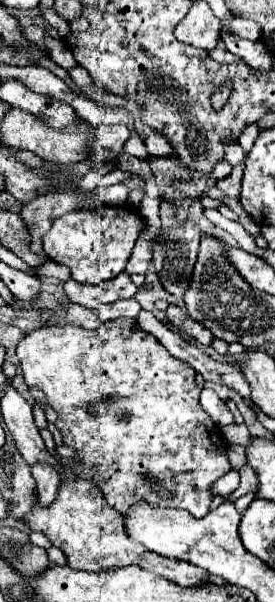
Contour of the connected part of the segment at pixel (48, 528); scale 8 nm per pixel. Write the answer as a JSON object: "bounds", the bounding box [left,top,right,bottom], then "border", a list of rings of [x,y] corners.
{"bounds":[25,480,209,586],"border":[[[69,480],[59,484],[57,500],[49,508],[35,504],[35,508],[25,518],[25,524],[33,532],[43,532],[59,550],[63,550],[73,570],[101,572],[101,570],[135,564],[141,566],[143,570],[161,574],[163,578],[179,586],[203,586],[209,582],[207,570],[201,570],[199,566],[193,566],[189,562],[153,554],[151,550],[145,550],[145,546],[133,542],[125,530],[125,522],[121,514],[107,506],[99,488],[89,480]]]}

